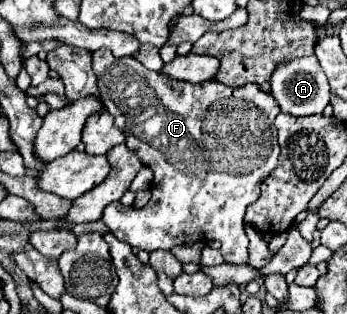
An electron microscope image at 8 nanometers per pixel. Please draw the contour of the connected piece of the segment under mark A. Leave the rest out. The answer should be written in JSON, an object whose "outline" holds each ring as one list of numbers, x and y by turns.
{"outline":[[304,56,304,58,296,58,288,64,280,64,280,68,276,68,276,72,272,74,272,84,274,84,272,96,276,98,276,102,284,114,292,114,292,116,322,114,322,110,330,104,328,80,326,80,316,56]]}

